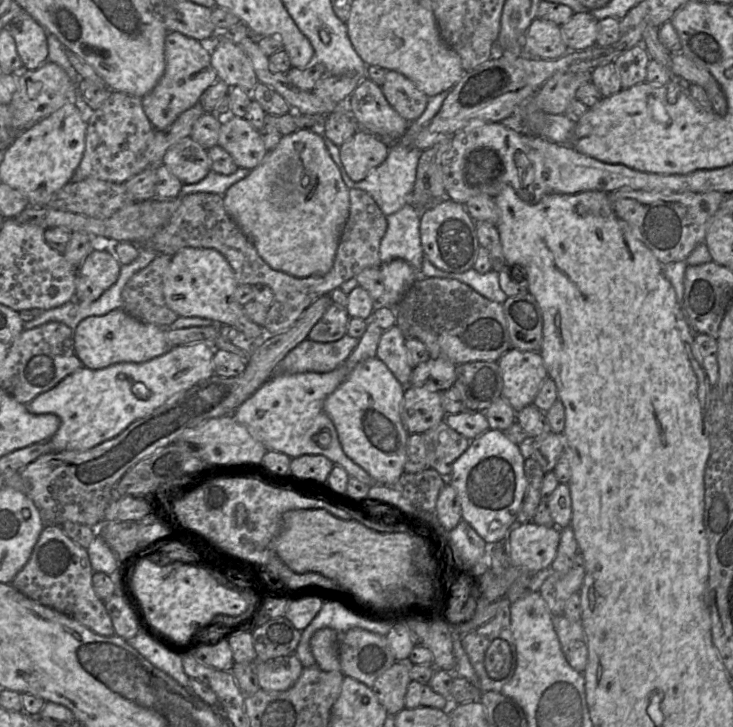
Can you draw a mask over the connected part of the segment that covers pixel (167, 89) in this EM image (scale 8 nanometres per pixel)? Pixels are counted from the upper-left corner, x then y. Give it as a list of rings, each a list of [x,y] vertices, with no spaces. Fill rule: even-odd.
[[[168,32],[166,35],[165,62],[163,76],[142,98],[143,110],[155,130],[168,128],[181,113],[194,106],[202,93],[218,80],[208,47],[180,32]]]

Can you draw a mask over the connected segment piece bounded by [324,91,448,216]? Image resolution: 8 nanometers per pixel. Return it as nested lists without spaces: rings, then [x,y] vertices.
[[[444,91],[440,94],[429,97],[427,106],[422,115],[409,124],[407,132],[399,142],[390,146],[386,160],[378,167],[372,169],[361,181],[355,182],[350,179],[341,162],[339,147],[328,138],[324,138],[325,146],[333,161],[338,166],[346,187],[348,189],[361,189],[367,192],[374,199],[385,216],[396,213],[407,202],[410,202],[410,197],[416,180],[416,169],[422,153],[421,150],[412,146],[412,142],[415,136],[425,128],[438,113],[447,95],[448,91]]]

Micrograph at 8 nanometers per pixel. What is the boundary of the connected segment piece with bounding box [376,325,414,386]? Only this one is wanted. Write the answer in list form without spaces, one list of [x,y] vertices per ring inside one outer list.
[[[396,325],[383,331],[376,357],[388,367],[399,383],[408,386],[414,368],[410,364],[405,341],[406,338]]]

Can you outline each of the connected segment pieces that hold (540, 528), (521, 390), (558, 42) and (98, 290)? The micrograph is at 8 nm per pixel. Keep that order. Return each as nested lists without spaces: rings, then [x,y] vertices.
[[[534,522],[516,524],[507,534],[510,564],[530,572],[550,571],[560,529]]]
[[[510,348],[498,360],[503,380],[502,398],[504,398],[516,411],[532,404],[540,390],[542,383],[548,378],[540,352],[521,351]]]
[[[536,17],[524,35],[523,55],[540,59],[557,59],[567,53],[560,25]]]
[[[92,250],[77,270],[74,299],[93,302],[117,281],[121,263],[114,252]]]

